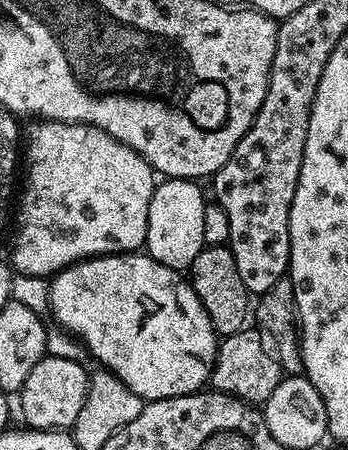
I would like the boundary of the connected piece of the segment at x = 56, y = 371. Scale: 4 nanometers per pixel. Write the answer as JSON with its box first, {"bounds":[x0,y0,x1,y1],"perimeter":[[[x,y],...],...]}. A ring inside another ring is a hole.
{"bounds":[20,355,89,430],"perimeter":[[[45,355],[38,364],[30,370],[30,374],[23,382],[20,397],[20,412],[23,422],[29,429],[35,430],[64,430],[76,422],[77,414],[81,411],[87,394],[89,380],[88,372],[77,361]]]}

